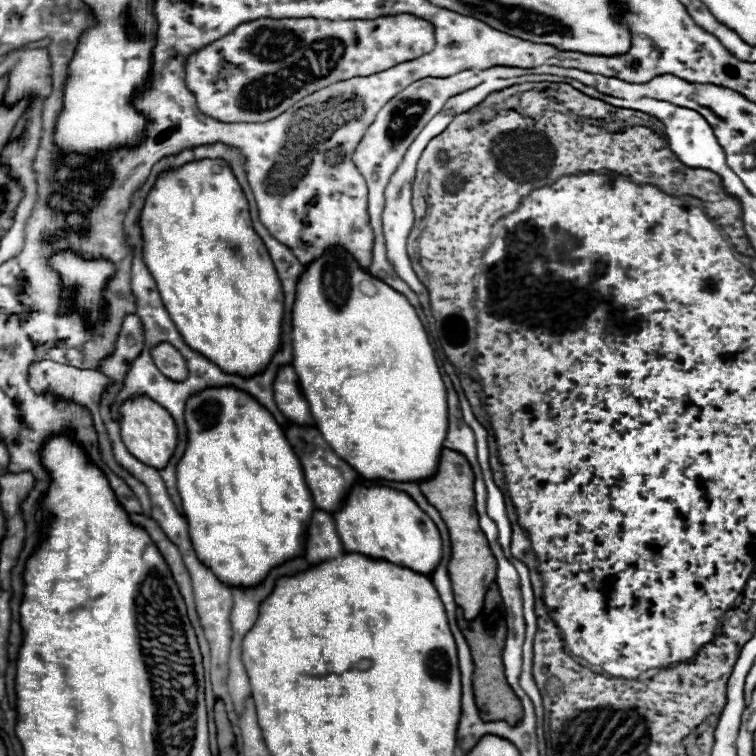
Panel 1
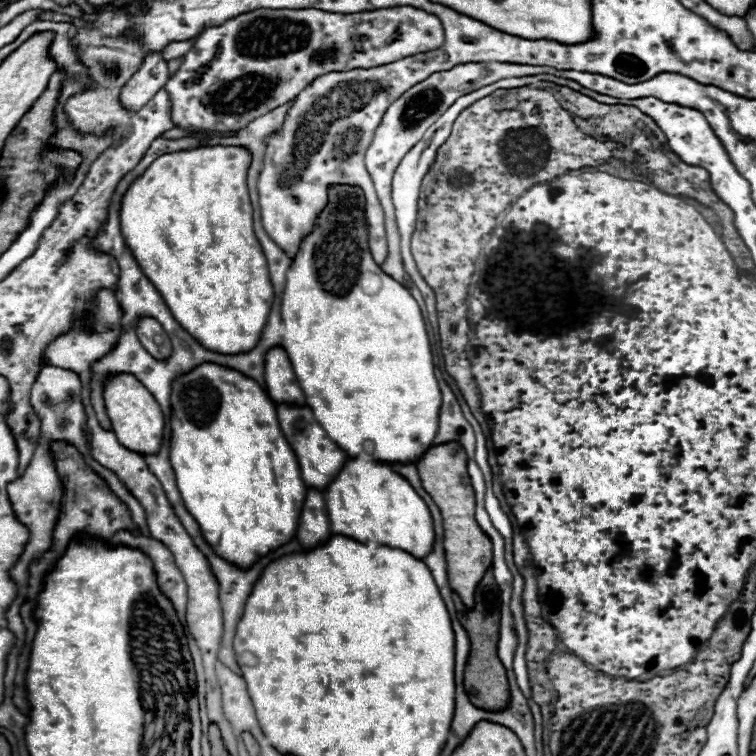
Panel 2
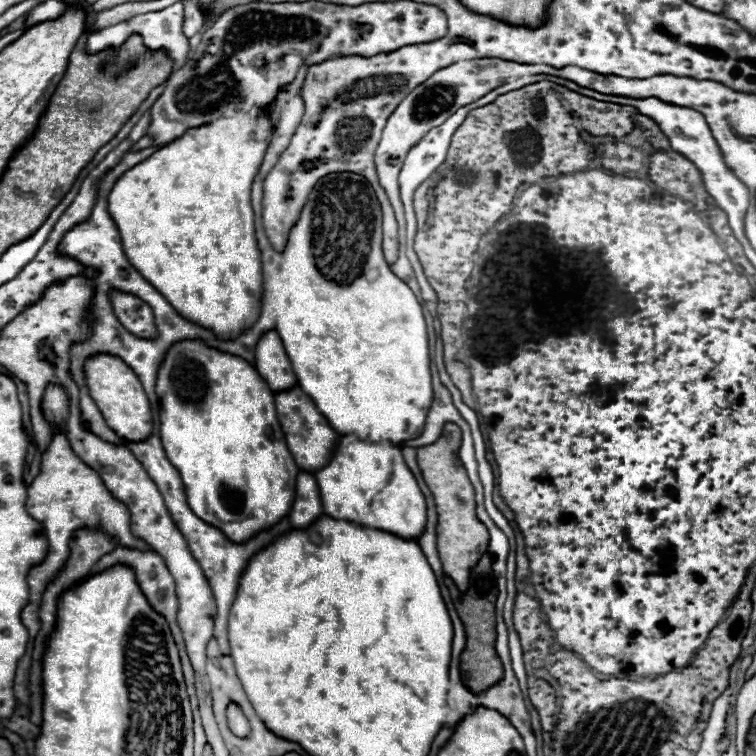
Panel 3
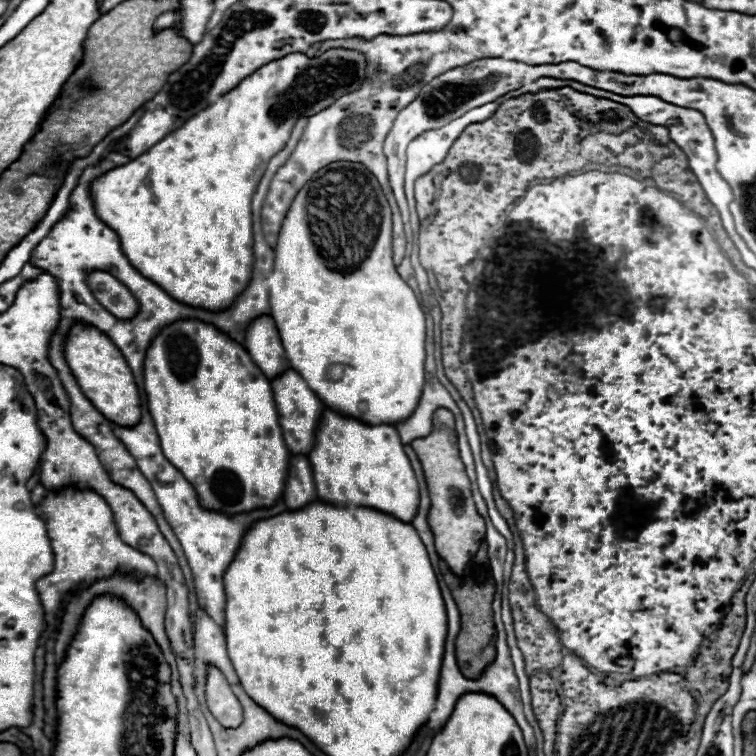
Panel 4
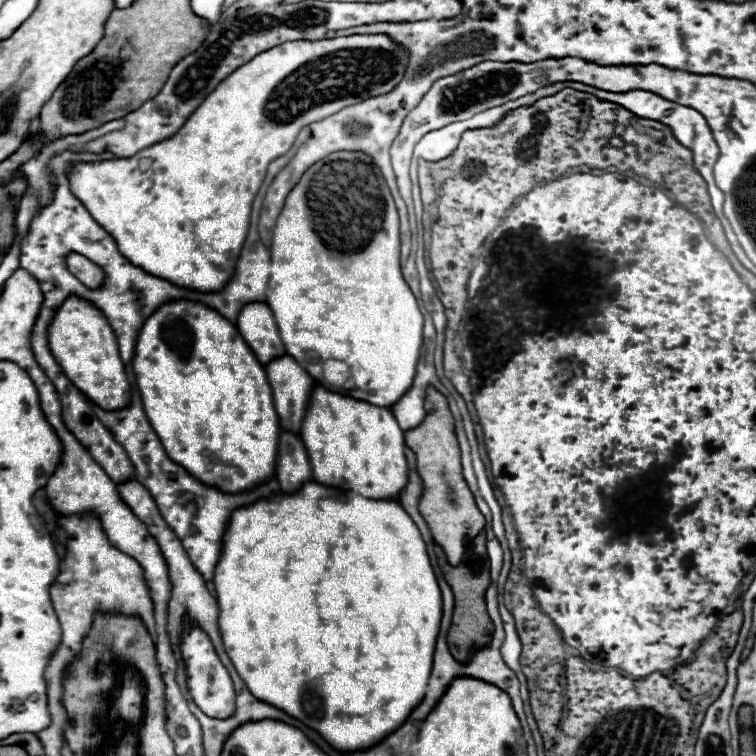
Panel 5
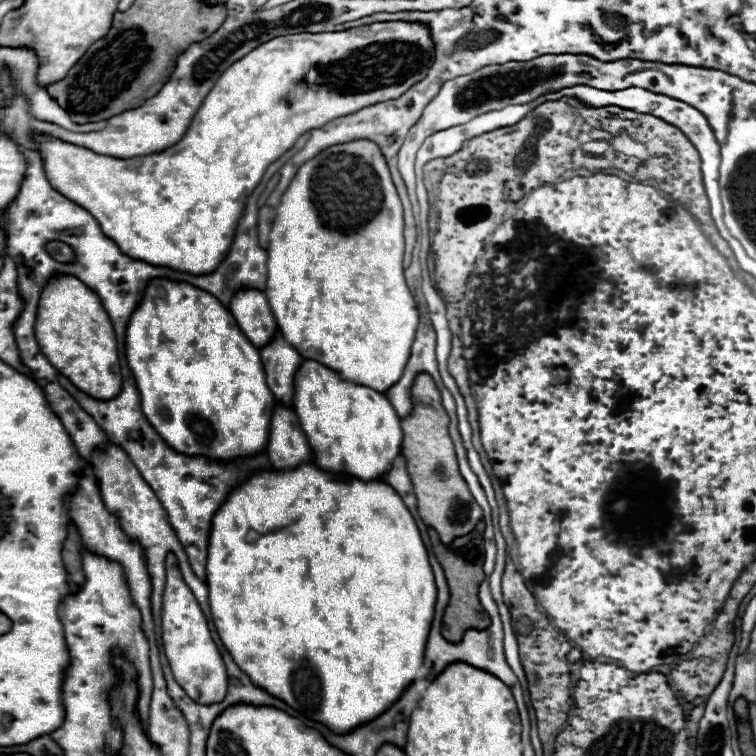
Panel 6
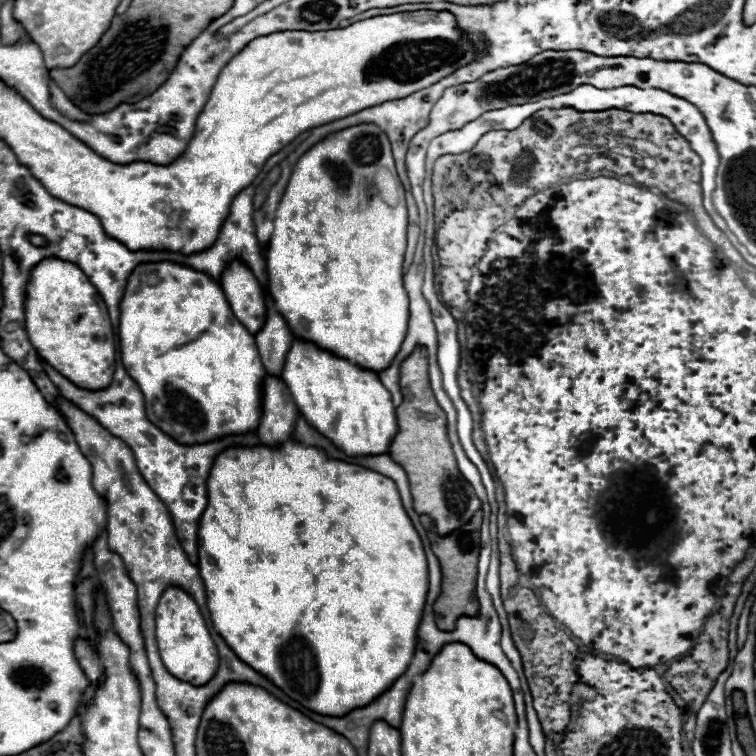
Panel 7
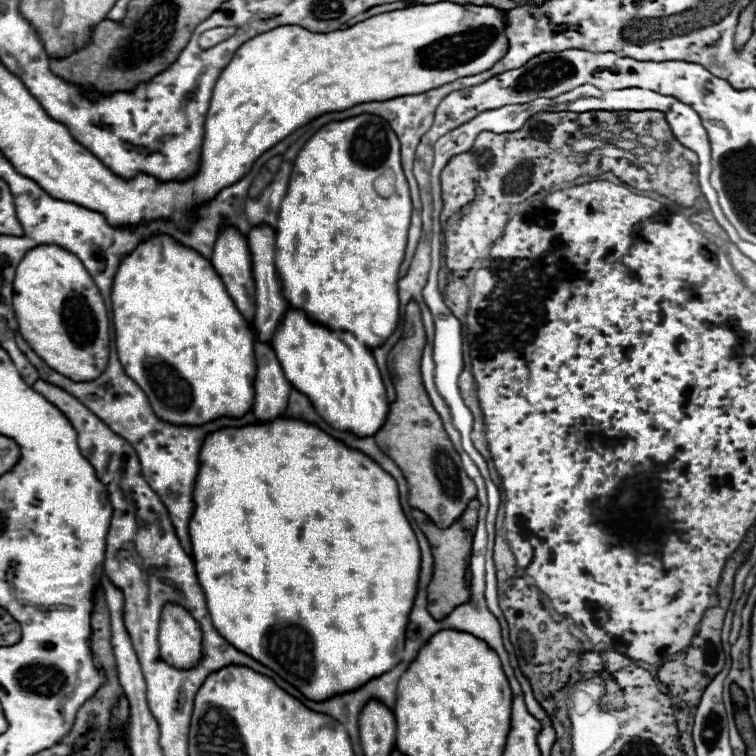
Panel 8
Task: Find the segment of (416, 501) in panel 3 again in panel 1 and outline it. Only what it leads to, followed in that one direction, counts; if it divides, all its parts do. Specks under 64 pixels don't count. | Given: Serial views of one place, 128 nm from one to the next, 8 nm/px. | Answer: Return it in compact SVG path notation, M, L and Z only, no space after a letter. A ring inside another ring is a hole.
M358 476L342 508L332 514L336 532L348 552L362 552L370 558L384 558L430 576L442 558L442 540L436 524L420 506L400 490L380 482L366 482Z

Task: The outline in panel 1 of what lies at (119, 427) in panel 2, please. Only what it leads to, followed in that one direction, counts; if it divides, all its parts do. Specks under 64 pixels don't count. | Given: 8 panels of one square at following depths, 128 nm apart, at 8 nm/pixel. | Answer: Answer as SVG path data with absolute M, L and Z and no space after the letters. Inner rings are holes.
M148 396L128 398L118 412L120 412L120 436L122 442L128 446L130 454L136 454L136 458L148 462L148 466L156 468L166 466L176 448L176 424L172 416Z

